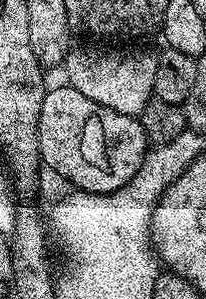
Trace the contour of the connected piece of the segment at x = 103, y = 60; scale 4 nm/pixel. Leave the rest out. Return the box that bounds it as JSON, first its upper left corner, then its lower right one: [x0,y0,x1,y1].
[64,48,157,117]

